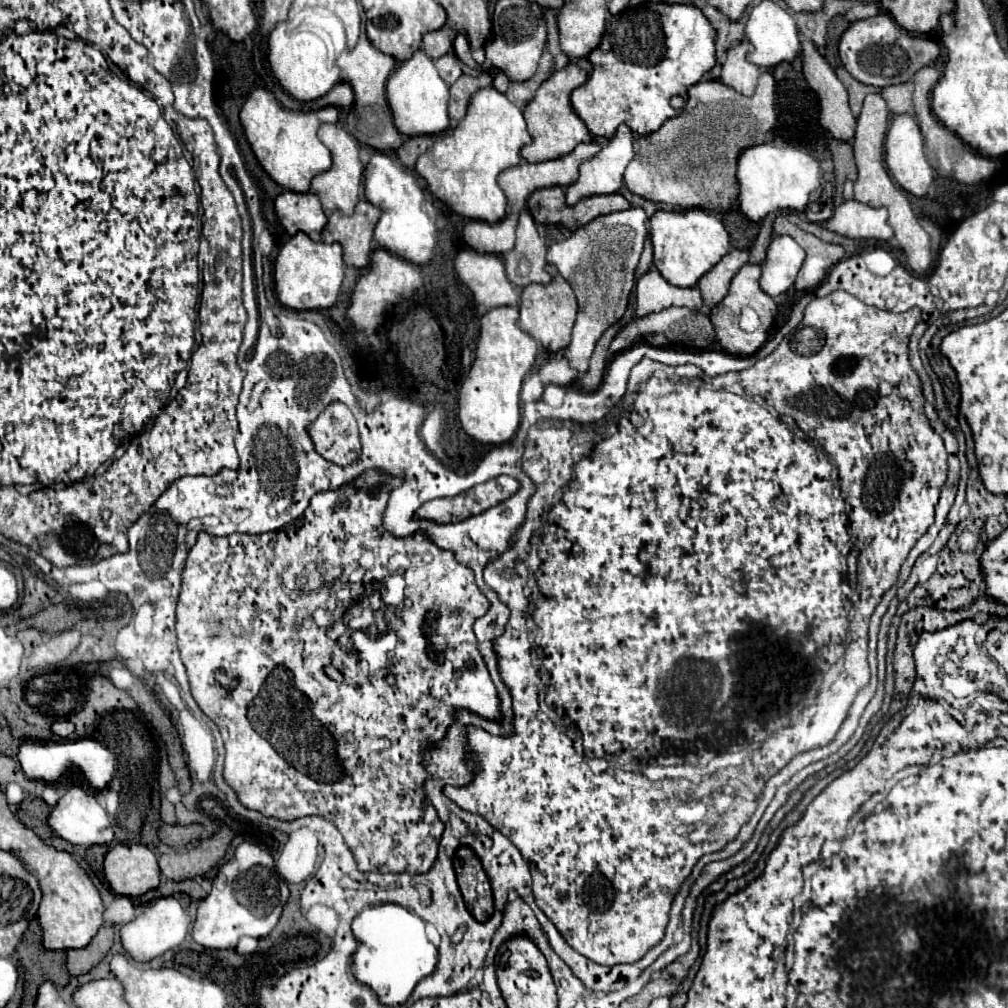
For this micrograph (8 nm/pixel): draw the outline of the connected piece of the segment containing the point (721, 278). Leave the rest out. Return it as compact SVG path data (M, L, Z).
M732 249L716 267L712 267L698 281L698 289L702 293L702 299L704 299L706 307L712 309L712 307L716 307L726 297L732 277L746 263L748 263L748 253L740 251L740 249Z

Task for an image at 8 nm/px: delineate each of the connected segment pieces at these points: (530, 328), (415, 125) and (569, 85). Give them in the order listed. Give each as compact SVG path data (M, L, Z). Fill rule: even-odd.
M548 265L546 271L552 277L550 285L532 283L532 285L524 287L524 293L522 293L522 299L520 299L518 327L522 331L526 331L528 335L532 335L548 351L560 351L560 349L566 349L568 343L570 343L570 333L572 333L574 321L576 321L578 303L576 303L576 295L572 291L572 287L562 279L558 269L554 265Z
M418 49L408 61L404 61L388 79L388 103L392 109L394 125L402 135L440 135L450 127L448 117L448 83L438 75L434 61Z
M576 63L566 65L564 69L556 71L548 81L544 81L536 93L536 97L526 105L524 109L524 119L528 125L528 133L532 135L532 143L522 149L522 157L530 163L540 163L540 161L550 161L550 159L560 159L568 155L578 143L588 143L592 141L592 133L584 125L584 121L574 113L570 95L576 87L584 85L588 81L588 75L584 69L580 69Z

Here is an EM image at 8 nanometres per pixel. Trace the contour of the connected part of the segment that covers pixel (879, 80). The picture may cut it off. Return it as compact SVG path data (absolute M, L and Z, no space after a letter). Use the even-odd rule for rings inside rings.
M878 13L876 17L854 21L844 31L838 53L846 71L854 79L874 87L888 87L910 81L918 69L936 61L940 55L940 43L928 37L916 37L902 29L888 13Z

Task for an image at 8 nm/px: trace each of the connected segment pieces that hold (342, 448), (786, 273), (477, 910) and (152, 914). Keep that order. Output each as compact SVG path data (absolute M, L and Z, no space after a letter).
M344 403L328 405L320 417L308 427L310 437L314 441L316 451L336 463L348 465L348 461L356 461L360 455L358 427L356 419Z
M788 235L774 237L766 261L762 265L762 277L760 277L760 287L764 293L770 297L778 297L786 293L800 271L804 263L804 249Z
M460 847L454 855L454 869L468 911L474 915L476 921L486 923L494 913L494 897L480 859L474 855L472 849Z
M162 897L162 899L154 901L154 903L150 903L146 907L146 911L142 915L138 915L134 921L126 923L120 929L120 937L122 937L122 945L124 945L126 953L134 961L148 963L154 957L160 957L166 951L178 947L184 941L184 937L188 933L188 927L190 927L190 915L182 909L182 905L178 903L178 899L174 899L174 897Z

